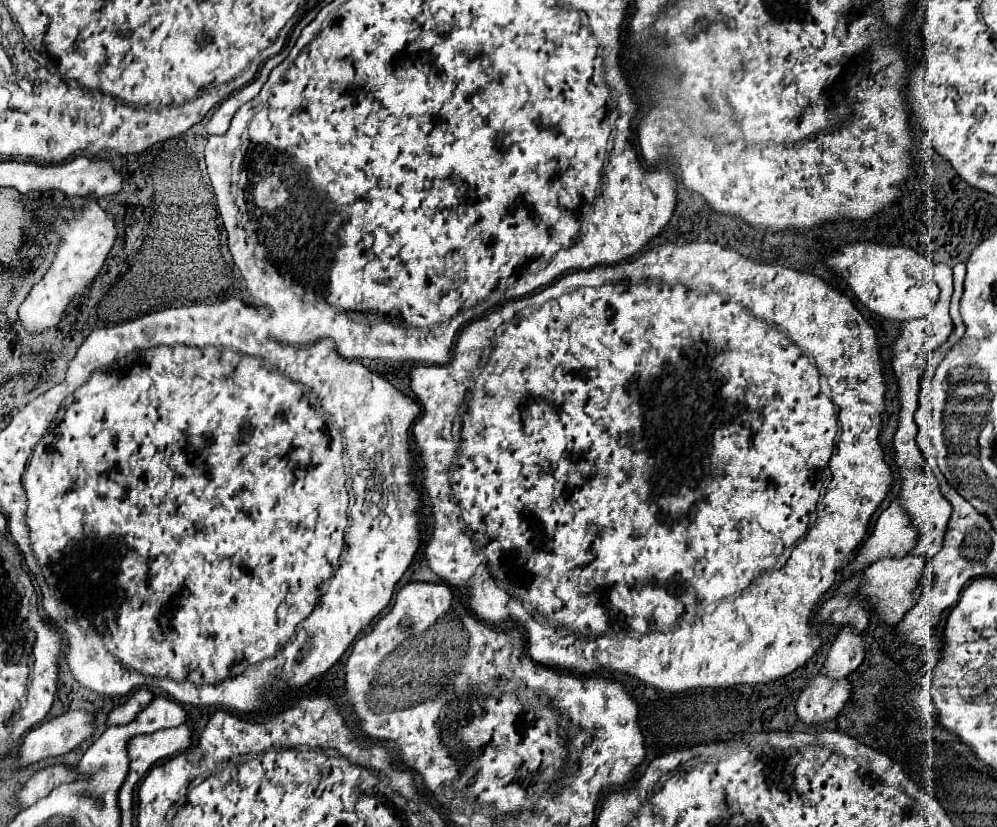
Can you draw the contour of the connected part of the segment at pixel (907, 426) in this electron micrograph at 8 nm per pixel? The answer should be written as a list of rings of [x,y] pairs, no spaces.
[[[901,411],[899,413],[899,429],[897,429],[895,437],[893,437],[893,447],[897,451],[897,467],[899,467],[901,479],[903,479],[899,499],[901,499],[903,507],[909,511],[911,521],[921,529],[921,539],[919,539],[917,547],[911,549],[911,553],[925,555],[927,559],[931,559],[943,547],[943,539],[945,539],[945,531],[947,531],[947,523],[951,519],[953,507],[941,495],[939,483],[937,483],[935,475],[931,473],[931,469],[927,467],[927,461],[925,461],[925,457],[923,457],[923,453],[921,453],[921,449],[917,445],[915,411]]]

